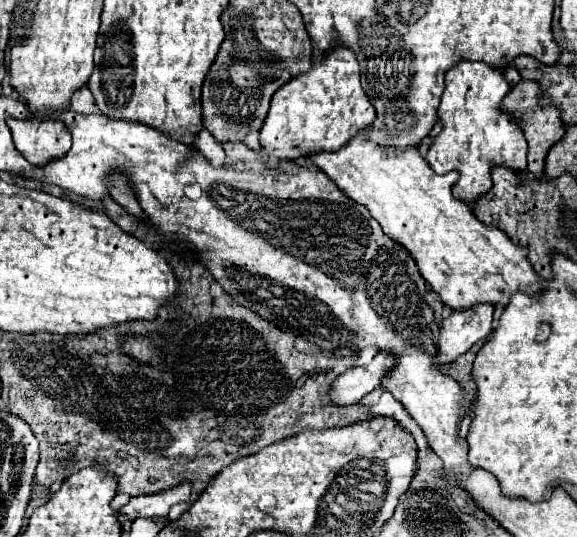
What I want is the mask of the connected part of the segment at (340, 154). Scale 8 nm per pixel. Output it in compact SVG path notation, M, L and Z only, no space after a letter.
M363 130L341 150L313 154L311 160L325 174L329 174L329 178L339 186L339 190L343 190L353 202L367 208L389 238L395 238L395 242L399 242L411 256L415 256L415 264L419 266L425 282L451 310L469 310L477 304L507 306L511 294L515 292L537 296L543 290L539 276L533 270L531 262L527 262L527 254L523 252L523 248L515 246L507 238L507 234L503 234L503 230L479 222L465 202L453 198L451 188L457 182L457 172L449 172L445 176L435 174L419 154L419 150L375 146L367 140L367 130Z

